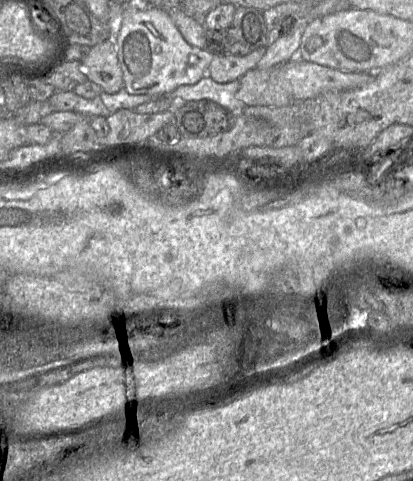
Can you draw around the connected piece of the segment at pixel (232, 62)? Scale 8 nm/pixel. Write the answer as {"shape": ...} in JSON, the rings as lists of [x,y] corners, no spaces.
{"shape":[[[259,47],[245,56],[214,54],[206,75],[218,83],[238,80],[245,73],[257,67],[265,51],[266,47]]]}

